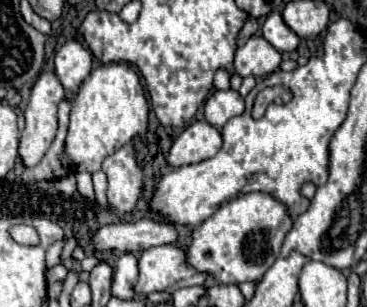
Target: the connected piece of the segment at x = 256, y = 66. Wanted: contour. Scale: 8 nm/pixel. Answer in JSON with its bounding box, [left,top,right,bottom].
[235,34,281,76]

